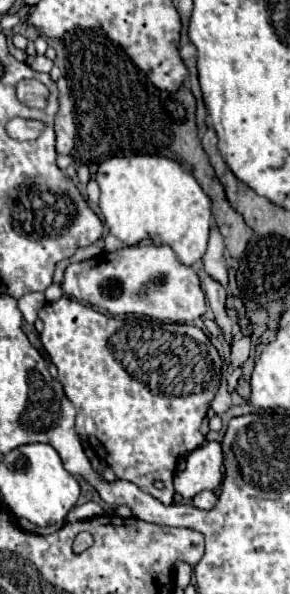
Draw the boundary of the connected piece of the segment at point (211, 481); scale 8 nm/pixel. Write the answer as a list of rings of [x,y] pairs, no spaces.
[[[203,443],[195,451],[191,451],[185,469],[175,475],[175,491],[185,499],[195,497],[203,489],[215,491],[223,479],[221,465],[223,465],[221,445]]]

